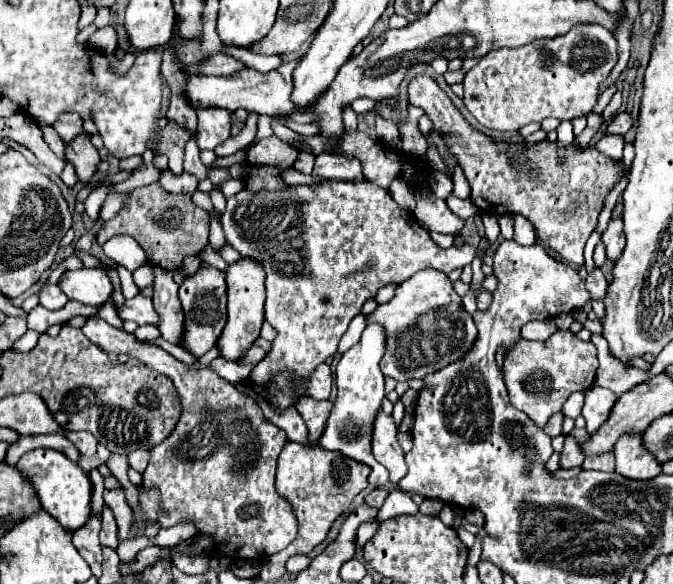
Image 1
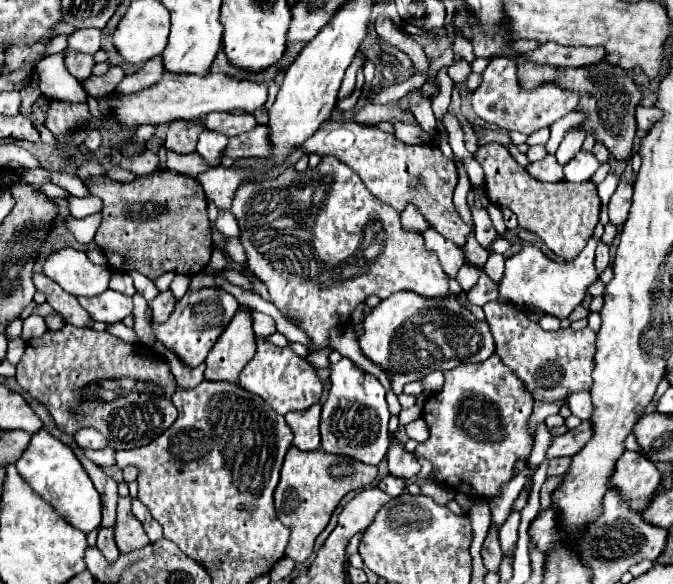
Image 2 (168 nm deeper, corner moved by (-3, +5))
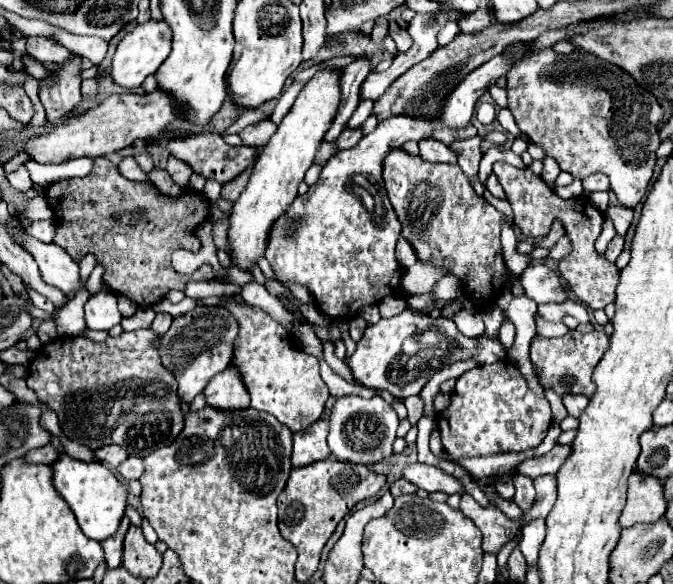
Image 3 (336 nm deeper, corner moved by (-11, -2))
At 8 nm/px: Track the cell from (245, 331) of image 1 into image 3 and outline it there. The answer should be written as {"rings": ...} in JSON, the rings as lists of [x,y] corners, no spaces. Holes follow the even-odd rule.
{"rings":[[[228,365],[222,373],[214,375],[204,389],[206,405],[220,407],[220,409],[244,409],[250,405],[248,389],[242,381],[238,367]]]}

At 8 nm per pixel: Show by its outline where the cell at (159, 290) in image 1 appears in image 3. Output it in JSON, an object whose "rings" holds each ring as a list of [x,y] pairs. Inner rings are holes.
{"rings":[[[156,313],[156,319],[152,321],[152,329],[158,333],[158,335],[164,335],[168,331],[172,323],[172,315],[170,313]]]}

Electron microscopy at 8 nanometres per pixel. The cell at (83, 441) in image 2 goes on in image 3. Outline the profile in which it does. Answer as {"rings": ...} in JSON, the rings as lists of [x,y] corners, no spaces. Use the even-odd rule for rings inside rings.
{"rings":[[[120,445],[100,447],[100,449],[96,449],[94,453],[96,453],[96,457],[100,459],[100,463],[102,463],[102,465],[106,465],[108,469],[114,469],[118,463],[122,463],[122,461],[128,457],[128,453],[126,453]]]}

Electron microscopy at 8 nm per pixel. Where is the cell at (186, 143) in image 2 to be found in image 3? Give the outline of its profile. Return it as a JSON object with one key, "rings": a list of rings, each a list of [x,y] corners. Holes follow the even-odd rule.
{"rings":[[[174,155],[168,157],[166,171],[168,171],[170,177],[174,179],[174,183],[178,183],[180,187],[186,187],[186,185],[188,185],[188,179],[190,179],[190,175],[192,175],[192,167],[190,167],[188,163],[184,163],[182,159],[176,159]]]}

